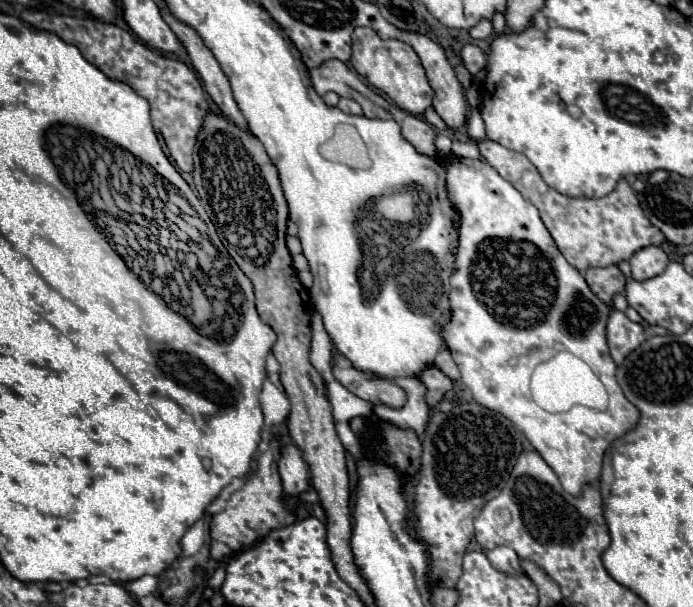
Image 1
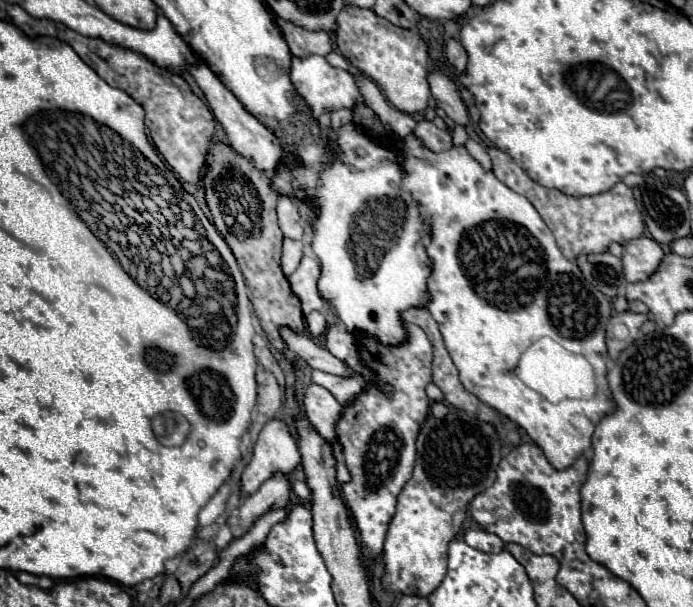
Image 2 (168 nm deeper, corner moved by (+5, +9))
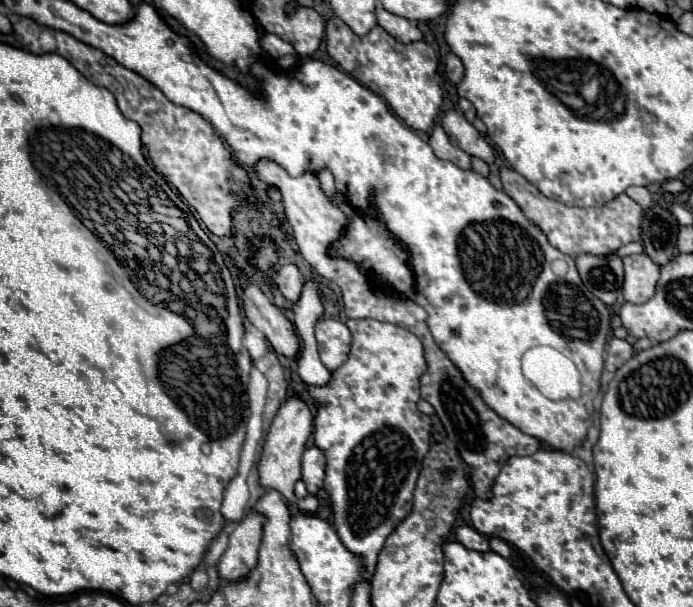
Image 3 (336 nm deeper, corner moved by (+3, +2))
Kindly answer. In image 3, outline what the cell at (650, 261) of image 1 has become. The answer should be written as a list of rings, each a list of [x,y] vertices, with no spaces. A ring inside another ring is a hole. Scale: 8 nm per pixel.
[[[647,254],[625,256],[623,264],[625,264],[625,282],[623,282],[625,300],[633,304],[647,302],[655,294],[661,266],[655,266],[655,262],[647,258]]]

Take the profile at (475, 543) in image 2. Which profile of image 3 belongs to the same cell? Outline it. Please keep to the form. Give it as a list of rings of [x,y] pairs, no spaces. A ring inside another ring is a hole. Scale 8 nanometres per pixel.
[[[461,526],[455,530],[455,534],[457,534],[457,540],[469,550],[475,550],[475,552],[489,552],[491,550],[489,538],[471,526]]]

